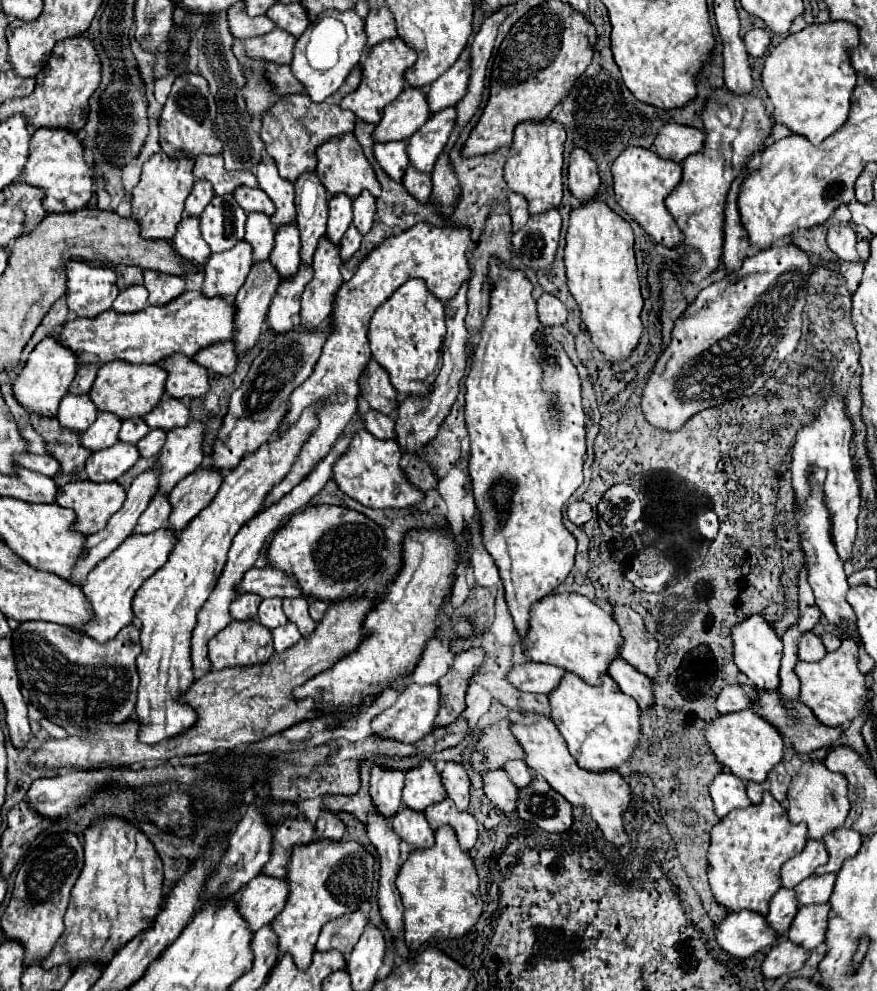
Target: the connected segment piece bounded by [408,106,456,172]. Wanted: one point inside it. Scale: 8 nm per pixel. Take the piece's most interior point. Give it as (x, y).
(424, 146)

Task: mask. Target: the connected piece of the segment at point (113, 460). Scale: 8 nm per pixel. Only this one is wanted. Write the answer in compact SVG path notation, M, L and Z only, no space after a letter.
M116 442L116 446L110 446L108 450L92 452L86 460L88 480L112 482L128 472L138 462L138 458L138 448L130 442Z

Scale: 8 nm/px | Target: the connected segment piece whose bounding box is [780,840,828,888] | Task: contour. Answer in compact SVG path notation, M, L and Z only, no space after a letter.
M808 840L806 848L796 854L794 858L790 858L784 866L782 866L782 888L794 888L798 886L802 880L806 880L808 876L814 874L814 870L818 866L822 866L824 862L828 862L828 852L824 842L812 842Z

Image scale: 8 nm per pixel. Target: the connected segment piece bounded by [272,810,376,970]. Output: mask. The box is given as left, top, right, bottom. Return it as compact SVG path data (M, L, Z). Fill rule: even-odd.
M322 810L316 822L316 840L292 850L292 862L288 864L288 886L290 896L284 910L274 918L272 928L278 934L278 946L282 954L292 954L294 964L306 970L312 962L314 946L324 924L344 914L360 910L364 902L370 900L376 882L376 856L372 856L360 842L346 840L346 824L338 814ZM340 840L340 842L334 842Z

